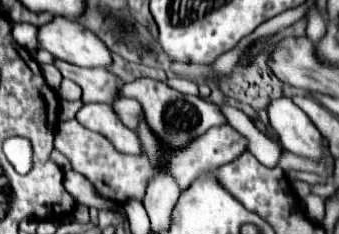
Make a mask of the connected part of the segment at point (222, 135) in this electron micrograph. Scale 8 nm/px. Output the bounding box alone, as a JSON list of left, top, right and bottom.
[137,116,247,190]

